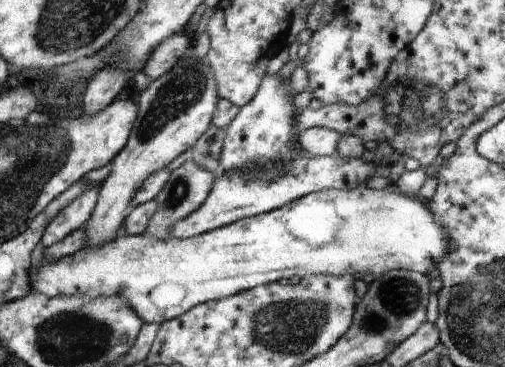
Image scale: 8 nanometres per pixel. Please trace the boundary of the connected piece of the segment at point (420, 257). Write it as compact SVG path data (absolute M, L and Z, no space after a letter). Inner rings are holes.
M365 184L344 191L331 188L312 192L274 211L242 218L185 240L170 236L157 240L144 233L125 233L62 259L49 262L44 258L39 267L29 271L29 284L32 291L49 298L60 295L81 295L90 299L120 296L144 323L160 325L179 318L194 306L290 277L303 278L312 274L338 277L348 273L362 277L370 273L379 278L387 270L402 269L428 275L439 266L446 253L447 234L423 199L375 190Z

